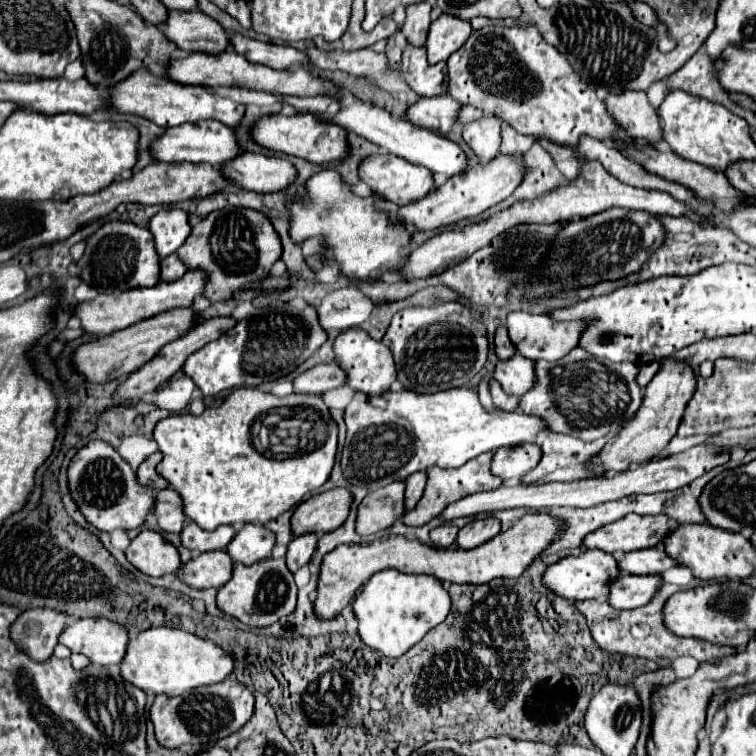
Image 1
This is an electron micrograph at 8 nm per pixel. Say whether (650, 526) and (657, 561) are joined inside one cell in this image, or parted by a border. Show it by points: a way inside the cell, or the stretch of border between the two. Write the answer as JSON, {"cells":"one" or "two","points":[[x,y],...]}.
{"cells":"two","points":[[617,557],[622,554],[628,553],[629,551],[636,551],[639,549],[648,549],[651,547],[661,546]]}

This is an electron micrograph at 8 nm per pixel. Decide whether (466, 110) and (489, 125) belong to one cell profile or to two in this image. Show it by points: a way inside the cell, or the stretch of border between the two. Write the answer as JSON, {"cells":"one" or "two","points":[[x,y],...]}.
{"cells":"two","points":[[461,125],[470,123],[475,119],[480,119],[482,116],[484,116],[484,114]]}

